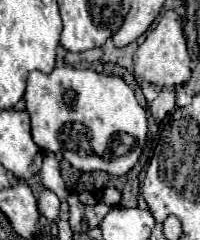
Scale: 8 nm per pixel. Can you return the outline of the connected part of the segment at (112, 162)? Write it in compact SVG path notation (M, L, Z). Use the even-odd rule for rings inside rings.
M66 65L50 75L32 71L24 101L32 119L32 139L42 151L62 153L80 171L104 171L114 177L126 175L138 163L148 133L146 111L120 77ZM118 135L120 141L114 141Z

